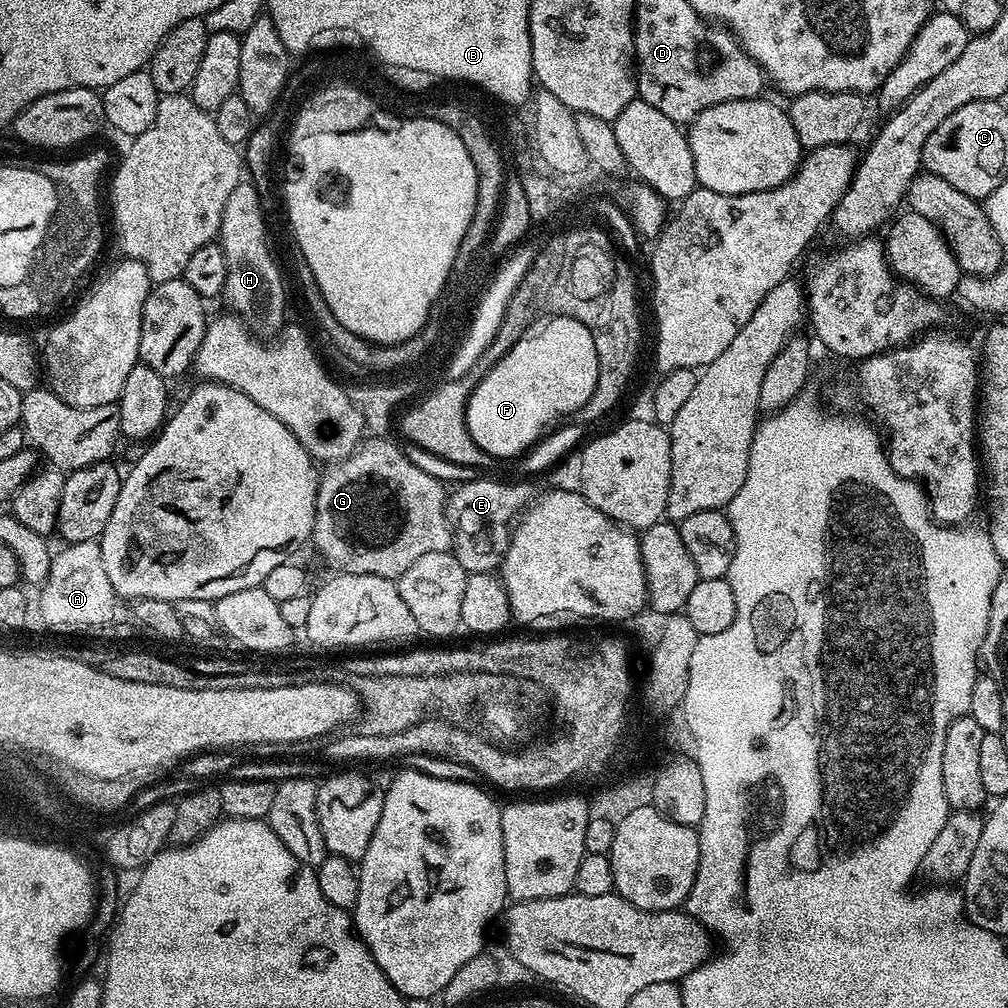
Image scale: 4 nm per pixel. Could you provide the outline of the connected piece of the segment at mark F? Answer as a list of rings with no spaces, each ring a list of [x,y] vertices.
[[[572,314],[556,316],[545,328],[539,328],[497,360],[468,399],[466,426],[474,442],[494,458],[519,457],[527,452],[545,435],[549,425],[571,417],[571,412],[579,413],[586,398],[594,394],[598,350],[593,329],[578,322]]]

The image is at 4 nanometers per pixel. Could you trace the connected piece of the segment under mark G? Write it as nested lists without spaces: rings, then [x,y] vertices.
[[[390,439],[370,440],[361,443],[346,459],[323,469],[310,544],[340,572],[374,574],[397,581],[422,554],[449,551],[454,544],[454,528],[448,519],[443,486],[426,469],[419,468],[398,445],[391,444]]]

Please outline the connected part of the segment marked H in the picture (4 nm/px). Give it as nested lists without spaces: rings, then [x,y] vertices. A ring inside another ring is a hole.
[[[242,182],[234,186],[230,198],[226,198],[226,206],[222,210],[220,235],[218,243],[226,258],[226,282],[222,300],[229,304],[231,311],[239,316],[257,337],[272,338],[285,327],[284,311],[288,308],[288,296],[284,293],[284,276],[268,249],[268,232],[264,229],[264,208],[260,205],[262,194],[251,182]]]

